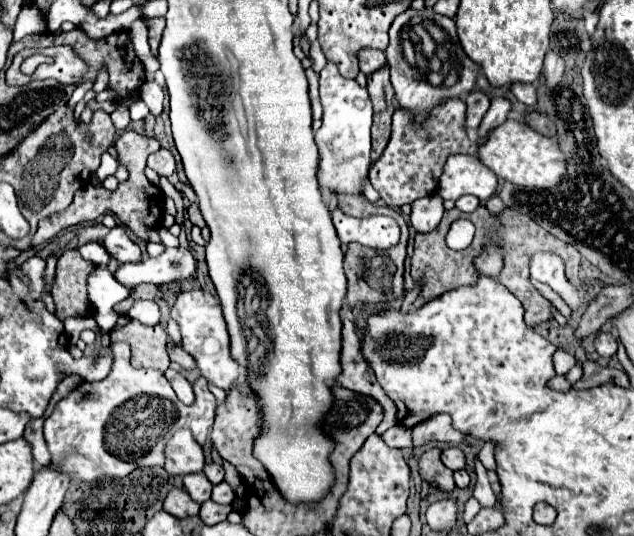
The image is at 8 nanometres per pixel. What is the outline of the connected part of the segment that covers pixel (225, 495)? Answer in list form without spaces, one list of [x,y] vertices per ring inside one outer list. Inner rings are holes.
[[[221,481],[219,485],[213,487],[211,499],[213,499],[215,503],[221,503],[221,505],[231,505],[233,499],[235,499],[235,493],[233,493],[233,489],[231,489],[225,481]]]

